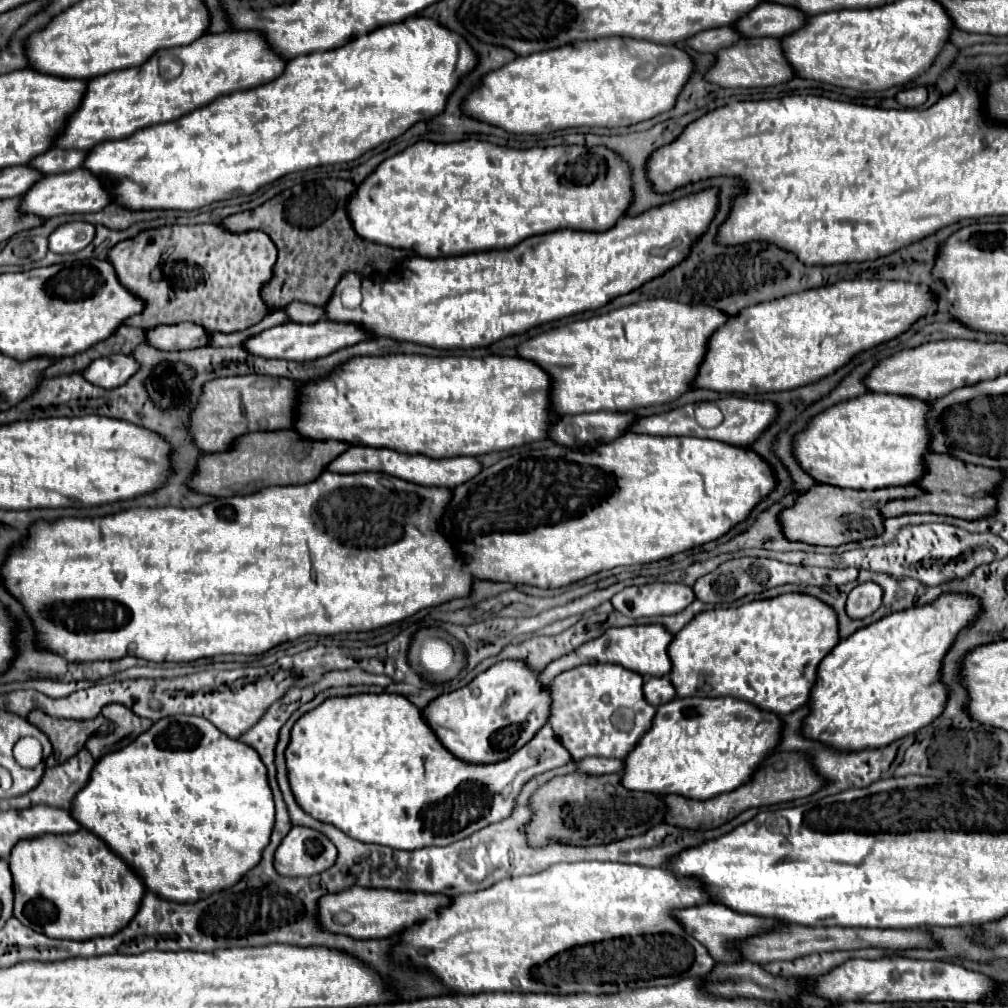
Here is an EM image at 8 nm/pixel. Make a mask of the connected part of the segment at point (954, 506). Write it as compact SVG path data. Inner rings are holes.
M924 455L926 473L916 481L922 489L922 495L912 499L892 499L880 507L882 517L898 517L906 513L938 513L960 519L978 519L994 513L996 499L992 497L994 485L1002 479L1002 471L974 467L970 463L958 463L958 459L950 459L950 455Z

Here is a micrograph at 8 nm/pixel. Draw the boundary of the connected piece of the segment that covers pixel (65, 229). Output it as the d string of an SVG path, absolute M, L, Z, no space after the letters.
M70 221L70 223L60 225L48 237L48 249L52 253L58 253L58 255L78 253L84 247L88 247L92 239L94 239L94 227L90 227L90 223Z

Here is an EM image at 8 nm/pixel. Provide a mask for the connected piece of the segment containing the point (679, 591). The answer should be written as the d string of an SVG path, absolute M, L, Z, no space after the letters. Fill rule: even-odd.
M648 583L640 587L624 587L610 601L614 609L626 617L674 615L694 601L694 591L682 583Z

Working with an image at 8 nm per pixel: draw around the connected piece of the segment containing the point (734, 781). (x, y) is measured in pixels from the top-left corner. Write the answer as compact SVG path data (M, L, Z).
M684 697L658 707L652 729L626 757L622 783L630 791L678 793L708 799L748 783L756 767L778 747L784 721L742 699Z

